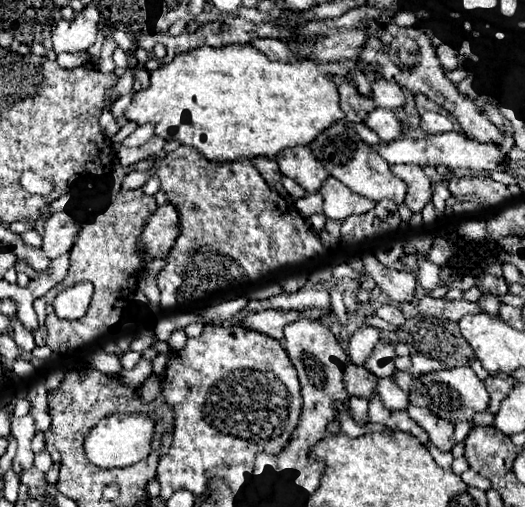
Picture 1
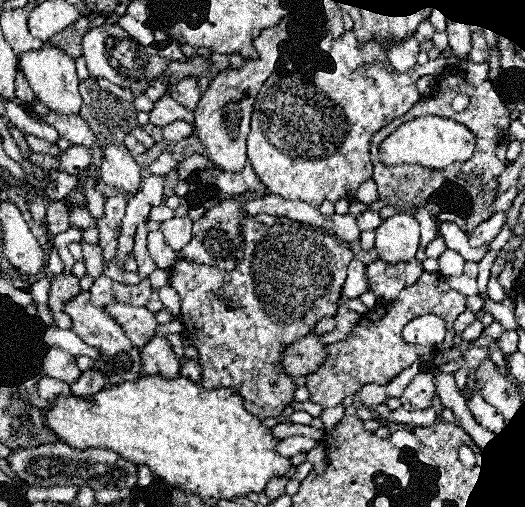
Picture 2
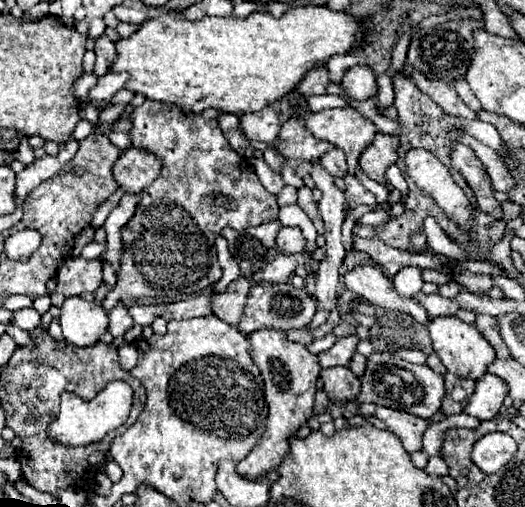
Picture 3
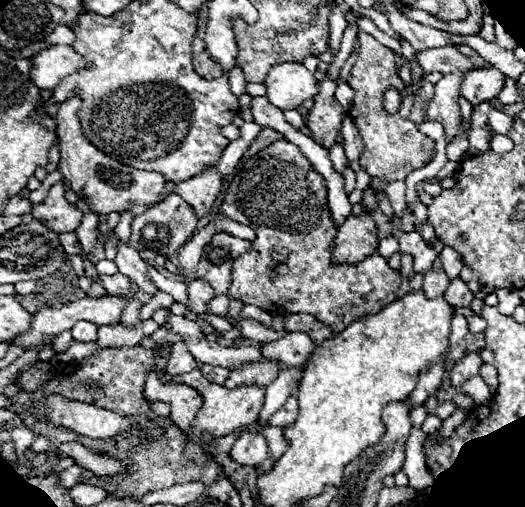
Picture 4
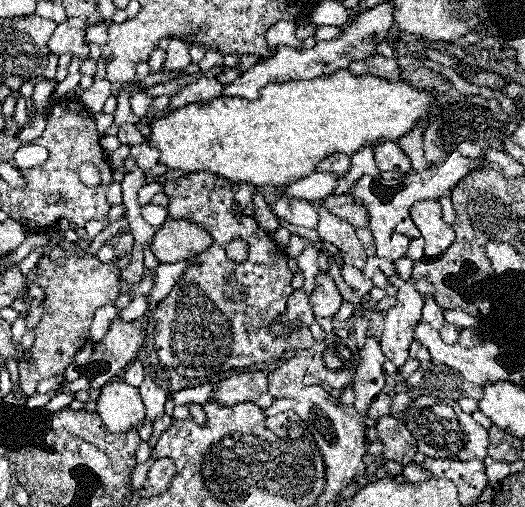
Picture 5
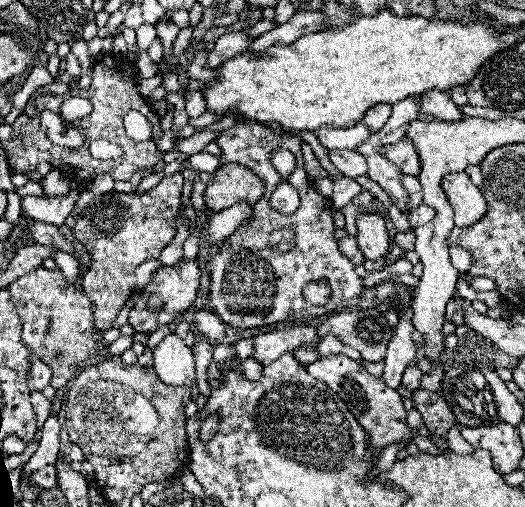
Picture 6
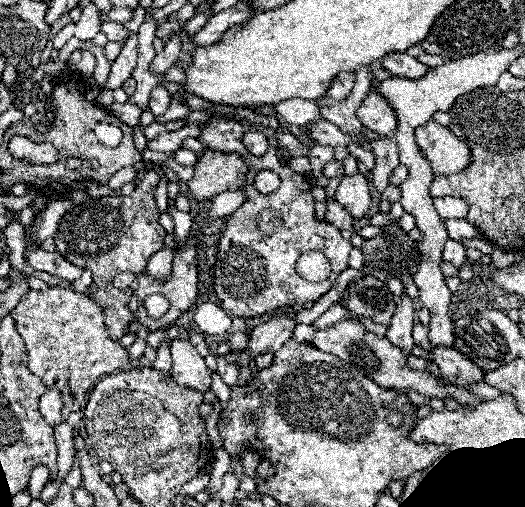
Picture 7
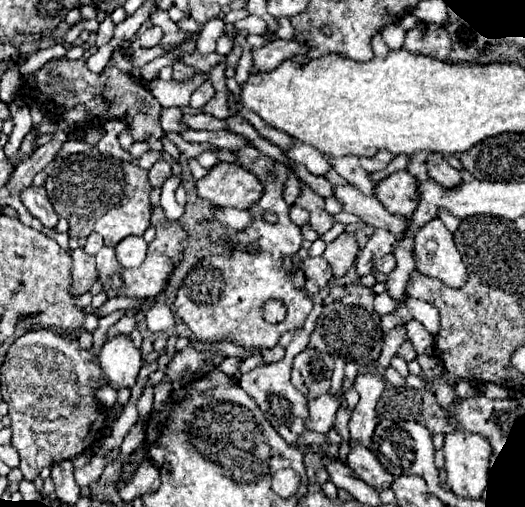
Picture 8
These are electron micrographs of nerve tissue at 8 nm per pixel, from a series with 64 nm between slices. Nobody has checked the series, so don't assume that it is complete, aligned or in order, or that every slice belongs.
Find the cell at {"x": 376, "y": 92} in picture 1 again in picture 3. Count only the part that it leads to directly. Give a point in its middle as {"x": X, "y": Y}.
{"x": 340, "y": 65}

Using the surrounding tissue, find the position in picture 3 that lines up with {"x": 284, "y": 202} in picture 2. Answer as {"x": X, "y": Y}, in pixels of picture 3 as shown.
{"x": 201, "y": 311}

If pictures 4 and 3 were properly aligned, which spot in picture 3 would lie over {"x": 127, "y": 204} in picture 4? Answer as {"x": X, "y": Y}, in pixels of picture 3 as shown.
{"x": 288, "y": 348}

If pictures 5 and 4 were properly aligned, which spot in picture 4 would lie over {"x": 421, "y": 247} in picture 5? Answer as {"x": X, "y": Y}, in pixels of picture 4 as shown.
{"x": 162, "y": 375}

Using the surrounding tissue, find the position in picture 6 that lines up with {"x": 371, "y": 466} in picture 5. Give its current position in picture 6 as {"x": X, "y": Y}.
{"x": 405, "y": 435}

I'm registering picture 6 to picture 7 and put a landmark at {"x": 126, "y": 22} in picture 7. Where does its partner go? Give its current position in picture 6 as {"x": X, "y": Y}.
{"x": 179, "y": 19}

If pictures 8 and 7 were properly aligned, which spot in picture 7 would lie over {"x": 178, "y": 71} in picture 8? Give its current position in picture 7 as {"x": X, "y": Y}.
{"x": 129, "y": 88}

